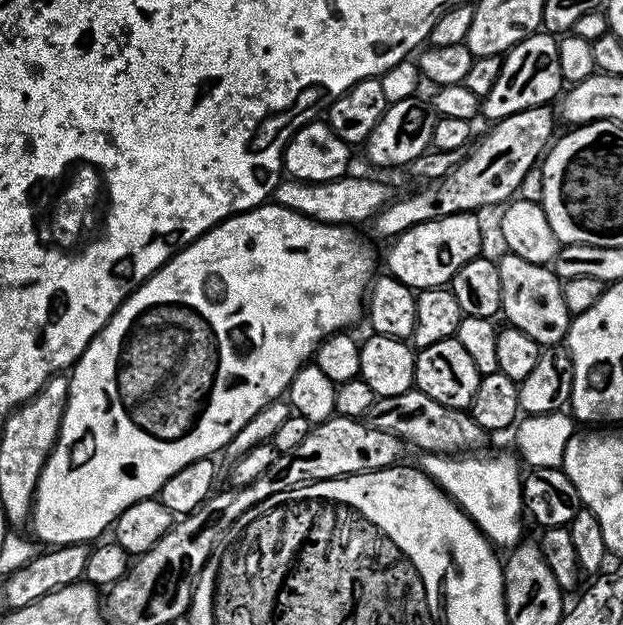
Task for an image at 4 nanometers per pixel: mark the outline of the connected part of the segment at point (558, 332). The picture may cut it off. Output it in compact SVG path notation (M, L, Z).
M507 251L504 252L503 258L498 258L497 264L499 267L499 274L501 275L501 303L503 304L501 313L505 318L507 316L506 324L512 329L520 329L525 331L525 335L529 335L529 339L536 341L540 347L555 347L560 344L567 336L567 328L571 325L571 318L573 314L570 311L569 306L566 305L566 295L564 293L564 282L561 278L555 274L554 268L548 267L546 264L540 263L534 259L528 259L522 252L519 251Z

